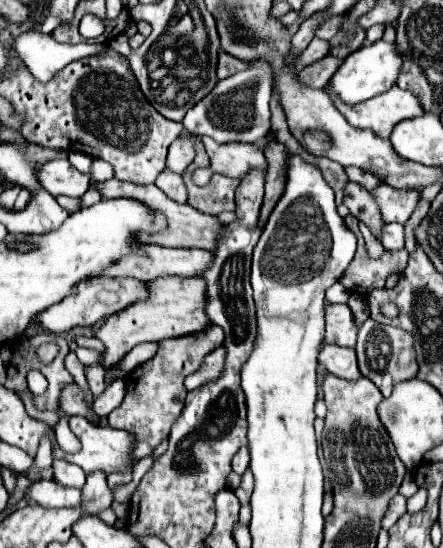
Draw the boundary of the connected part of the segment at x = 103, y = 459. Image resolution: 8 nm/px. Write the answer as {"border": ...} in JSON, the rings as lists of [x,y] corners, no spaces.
{"border":[[[70,417],[70,429],[80,439],[82,449],[74,455],[66,455],[64,451],[56,449],[54,459],[66,459],[66,461],[82,467],[86,473],[104,471],[104,475],[110,475],[110,473],[118,473],[118,471],[132,471],[132,465],[134,465],[132,437],[128,437],[128,433],[124,433],[122,429],[112,429],[108,425],[94,425],[84,417]]]}

